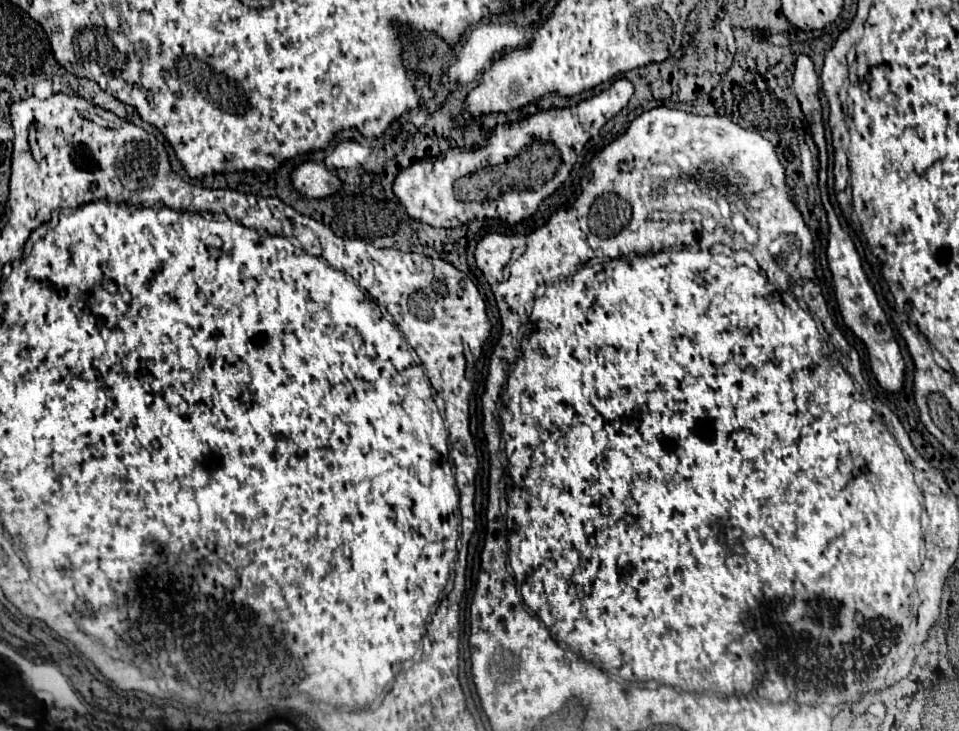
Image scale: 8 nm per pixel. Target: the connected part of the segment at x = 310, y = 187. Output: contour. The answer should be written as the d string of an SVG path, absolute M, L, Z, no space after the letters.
M305 162L293 170L293 186L307 198L329 198L341 190L343 182L323 164Z

